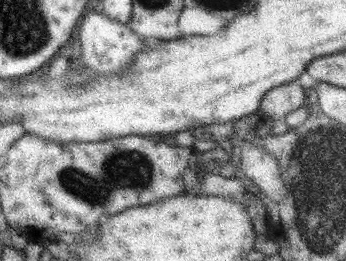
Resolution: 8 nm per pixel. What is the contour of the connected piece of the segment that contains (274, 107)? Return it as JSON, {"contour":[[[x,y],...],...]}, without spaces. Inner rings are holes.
{"contour":[[[298,81],[271,88],[260,99],[259,110],[274,122],[284,120],[290,112],[308,104],[306,91]]]}

